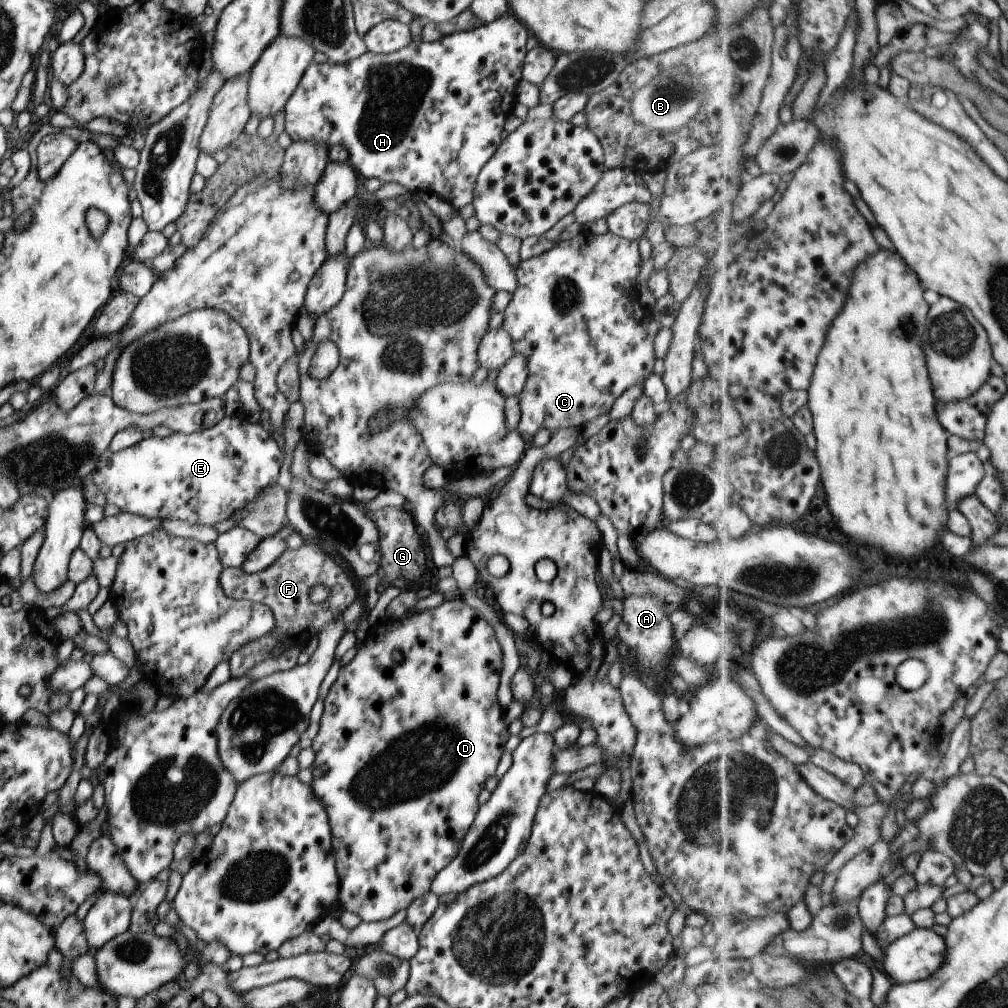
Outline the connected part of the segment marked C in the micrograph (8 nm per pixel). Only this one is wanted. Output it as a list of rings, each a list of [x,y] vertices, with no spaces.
[[[584,230],[570,240],[558,242],[551,250],[522,261],[518,268],[515,268],[518,288],[511,294],[512,298],[503,310],[501,327],[512,338],[515,354],[522,354],[526,358],[526,366],[528,366],[526,384],[518,395],[520,422],[517,431],[525,443],[532,440],[540,429],[548,429],[553,433],[560,428],[577,427],[581,429],[584,426],[589,426],[589,422],[592,422],[594,418],[609,414],[616,398],[621,396],[630,386],[642,384],[653,373],[654,361],[657,359],[654,350],[654,338],[662,326],[653,316],[652,308],[642,306],[640,303],[640,290],[637,289],[636,278],[643,262],[638,252],[638,243],[637,240],[624,240],[624,238],[612,234],[610,231],[602,235],[594,235]]]

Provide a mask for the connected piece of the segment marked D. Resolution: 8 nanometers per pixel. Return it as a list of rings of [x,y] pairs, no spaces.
[[[458,598],[444,601],[433,609],[412,611],[405,617],[395,619],[388,624],[388,628],[384,628],[384,634],[378,634],[370,628],[357,646],[355,657],[340,668],[338,677],[324,700],[320,728],[312,740],[315,760],[310,770],[313,774],[312,790],[328,815],[335,864],[340,874],[338,900],[343,911],[355,912],[366,922],[390,920],[396,912],[408,908],[416,898],[428,893],[436,874],[456,858],[462,840],[478,812],[478,796],[484,790],[486,781],[494,776],[505,751],[504,745],[511,736],[508,733],[509,724],[506,723],[508,718],[496,697],[502,666],[502,648],[496,640],[494,628],[482,618],[478,610],[470,608],[462,598]]]

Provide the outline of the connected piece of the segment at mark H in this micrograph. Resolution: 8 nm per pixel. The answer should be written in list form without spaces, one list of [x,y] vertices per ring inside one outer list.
[[[503,16],[487,25],[482,25],[468,32],[454,32],[436,42],[424,42],[414,39],[408,46],[400,50],[376,54],[366,51],[362,56],[346,62],[346,64],[312,62],[304,71],[302,80],[298,83],[296,90],[288,99],[285,106],[285,131],[290,136],[292,142],[324,142],[328,148],[340,144],[348,150],[348,163],[366,179],[376,179],[380,182],[398,183],[410,190],[413,194],[417,192],[427,192],[436,194],[449,202],[451,206],[459,211],[464,206],[472,202],[473,190],[478,180],[478,175],[482,167],[494,156],[494,152],[502,140],[502,131],[506,118],[513,113],[517,102],[517,84],[521,81],[521,70],[527,53],[526,43],[528,42],[528,32],[526,28],[512,16]]]

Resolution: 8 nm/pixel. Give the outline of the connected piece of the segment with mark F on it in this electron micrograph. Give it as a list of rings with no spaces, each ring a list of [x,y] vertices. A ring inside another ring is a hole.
[[[304,544],[298,550],[290,550],[288,547],[270,568],[258,574],[244,572],[241,568],[225,568],[220,576],[224,592],[230,598],[249,600],[268,606],[275,618],[274,628],[269,634],[244,644],[230,656],[228,660],[230,676],[232,678],[245,676],[256,663],[259,664],[266,658],[279,657],[285,648],[296,646],[303,649],[305,642],[312,636],[319,636],[322,628],[339,618],[359,594],[360,584],[355,577],[350,576],[350,573],[348,568],[340,566],[317,544]],[[318,584],[330,588],[330,596],[324,602],[314,604],[310,600],[310,590]]]

